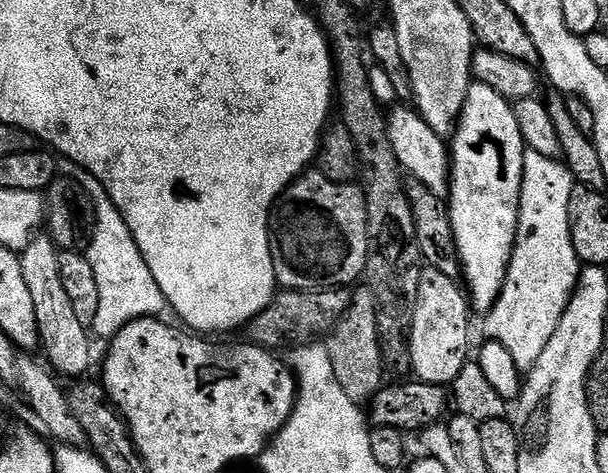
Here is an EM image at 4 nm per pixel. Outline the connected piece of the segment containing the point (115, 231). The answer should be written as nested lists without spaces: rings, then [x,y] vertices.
[[[68,160],[60,163],[59,174],[83,188],[83,192],[93,201],[97,213],[97,227],[93,230],[87,251],[91,268],[95,268],[95,281],[99,283],[99,312],[95,315],[92,333],[104,340],[111,340],[125,326],[140,318],[164,315],[167,303],[163,292],[159,284],[155,284],[155,276],[151,276],[151,268],[147,268],[147,260],[143,260],[143,252],[139,252],[139,244],[135,244],[131,228],[127,228],[119,208],[115,208],[111,196],[107,196],[107,188],[103,188],[103,184],[99,184],[91,172]]]

